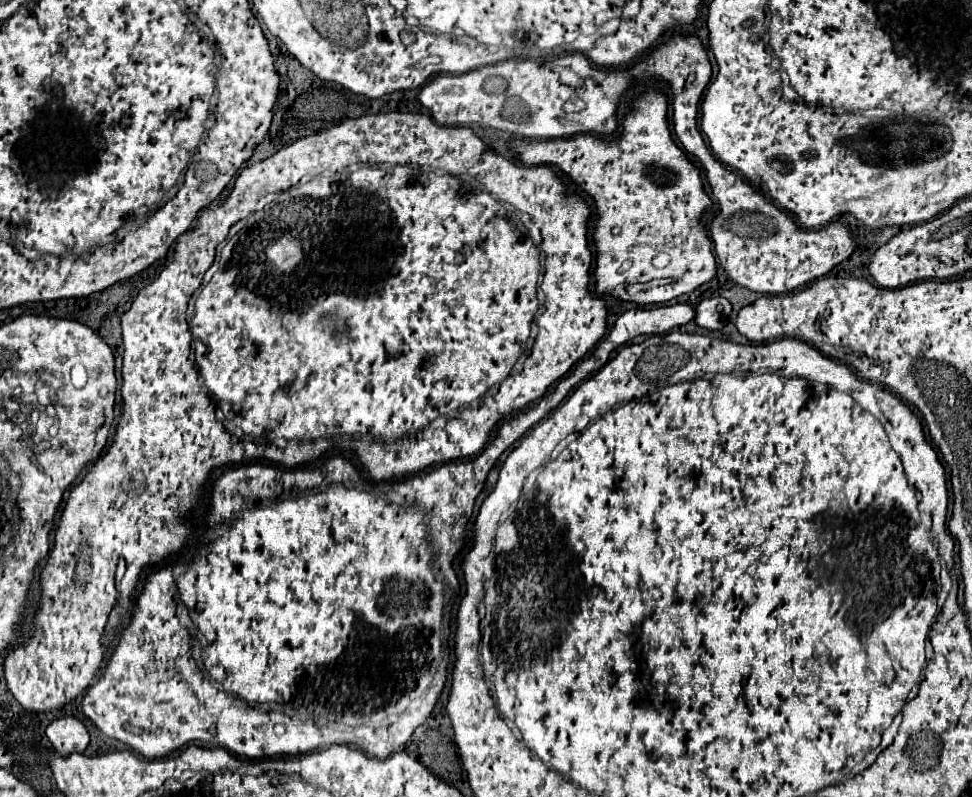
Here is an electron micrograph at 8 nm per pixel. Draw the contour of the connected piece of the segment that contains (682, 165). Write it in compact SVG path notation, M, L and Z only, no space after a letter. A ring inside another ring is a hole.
M648 87L636 101L634 111L624 117L622 135L604 141L594 135L576 135L570 139L550 139L550 141L512 141L510 147L522 163L526 165L558 165L572 181L594 197L596 203L596 231L594 241L598 247L596 261L596 291L612 293L624 301L634 303L662 303L676 299L678 295L690 293L702 283L708 283L716 275L716 259L712 255L710 239L700 223L704 211L712 209L710 197L704 193L698 169L688 161L682 149L670 137L666 121L666 95ZM648 167L660 167L664 171L676 173L676 181L660 185L656 179L648 177Z

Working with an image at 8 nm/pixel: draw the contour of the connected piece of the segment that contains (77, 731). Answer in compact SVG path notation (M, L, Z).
M60 717L60 719L54 719L46 727L46 737L50 739L52 747L60 755L70 755L74 751L82 753L88 747L88 741L90 741L88 729L76 717Z

